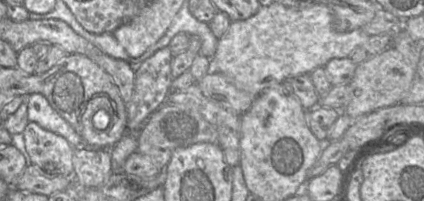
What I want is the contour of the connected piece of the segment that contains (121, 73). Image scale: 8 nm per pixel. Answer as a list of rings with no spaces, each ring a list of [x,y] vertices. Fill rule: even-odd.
[[[103,52],[93,56],[92,59],[112,77],[123,101],[127,104],[131,100],[134,91],[135,66]]]

